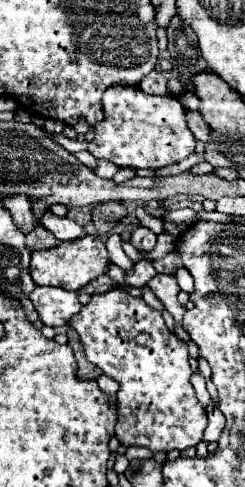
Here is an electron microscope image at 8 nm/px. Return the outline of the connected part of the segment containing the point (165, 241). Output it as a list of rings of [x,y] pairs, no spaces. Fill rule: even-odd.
[[[161,233],[159,237],[157,237],[157,245],[151,249],[151,251],[141,251],[139,249],[139,255],[143,257],[143,259],[161,259],[161,257],[165,257],[169,251],[173,251],[175,249],[175,239],[171,237],[171,235],[167,235],[167,233]]]

